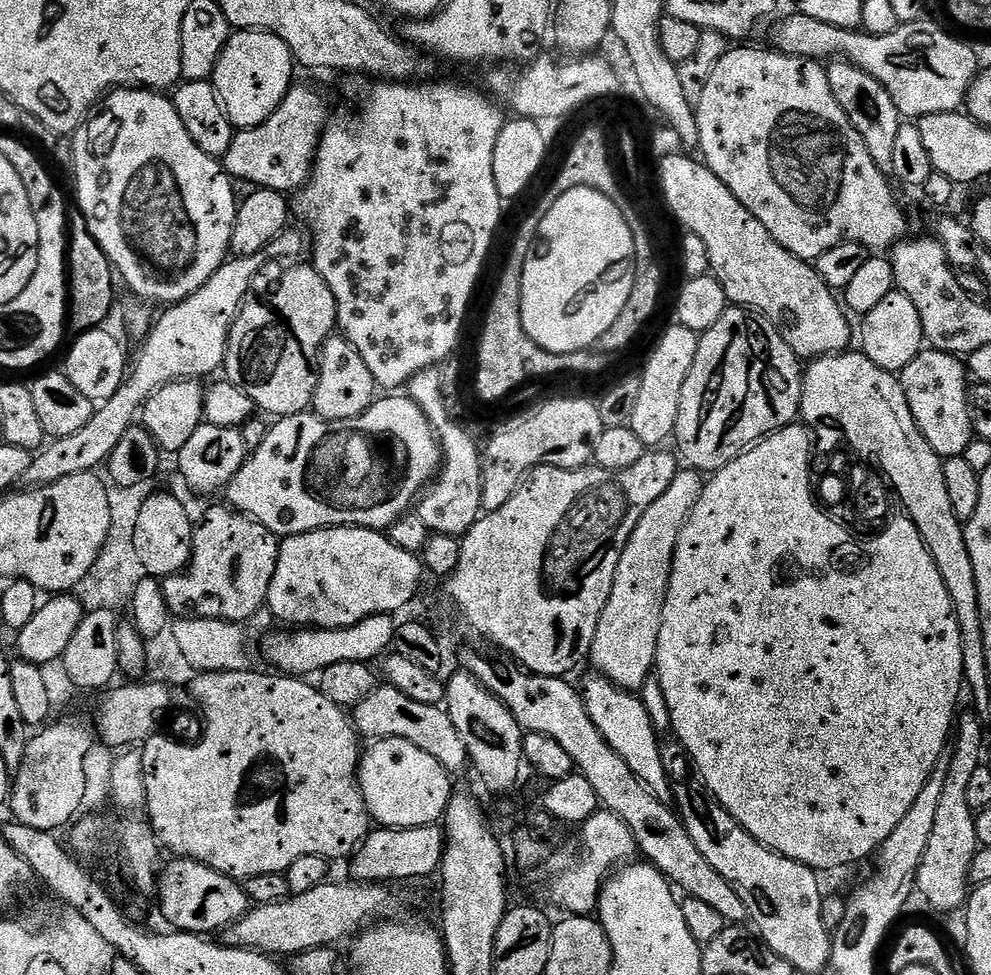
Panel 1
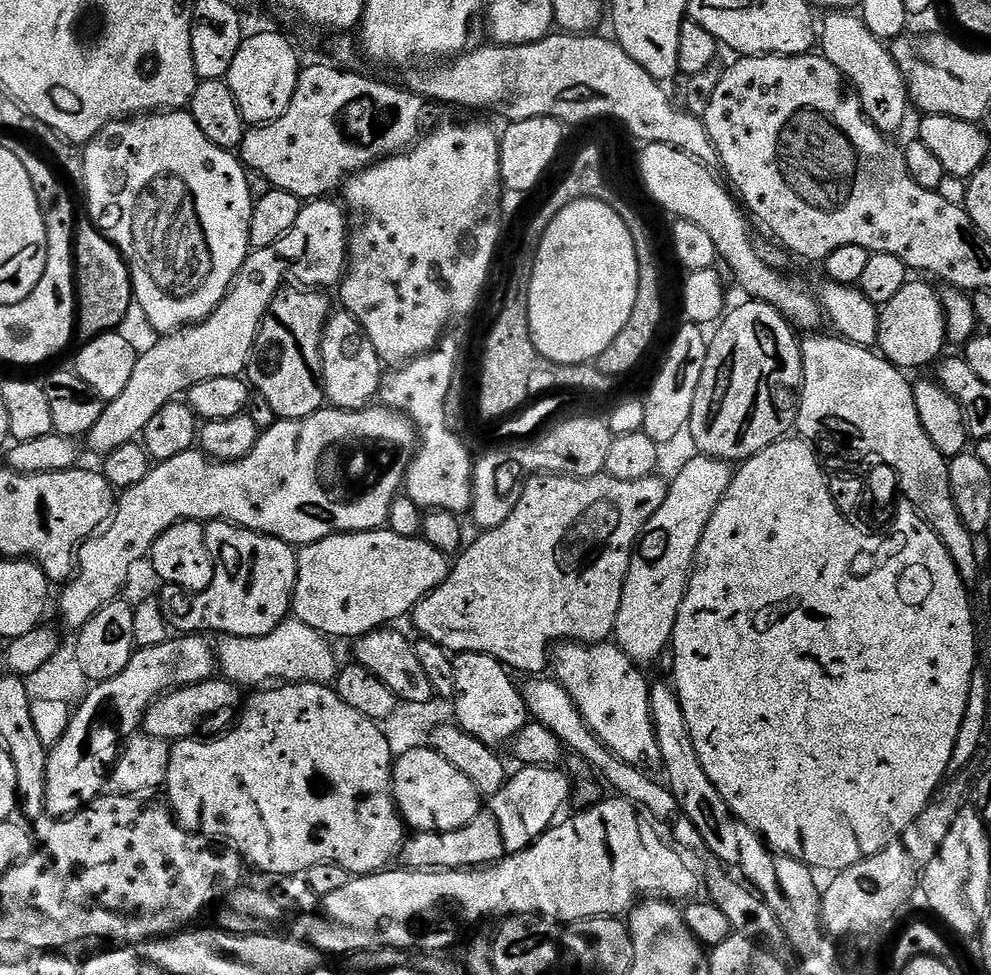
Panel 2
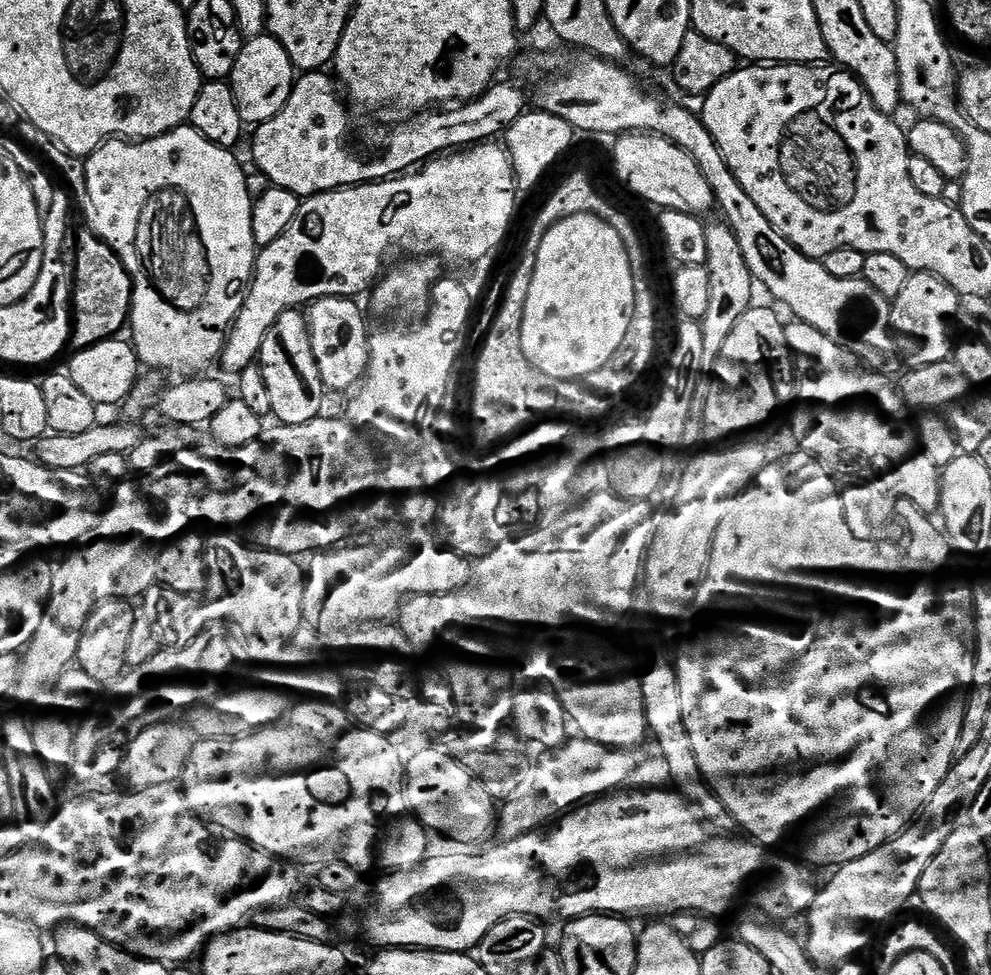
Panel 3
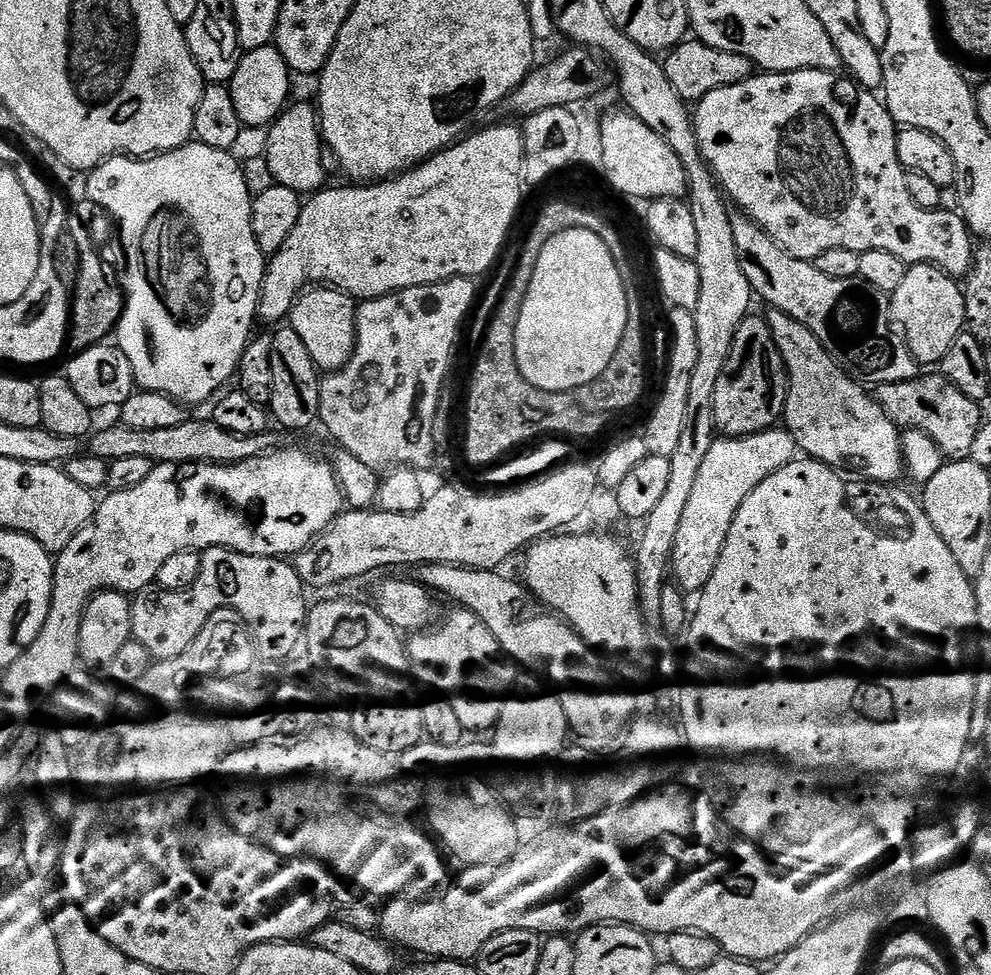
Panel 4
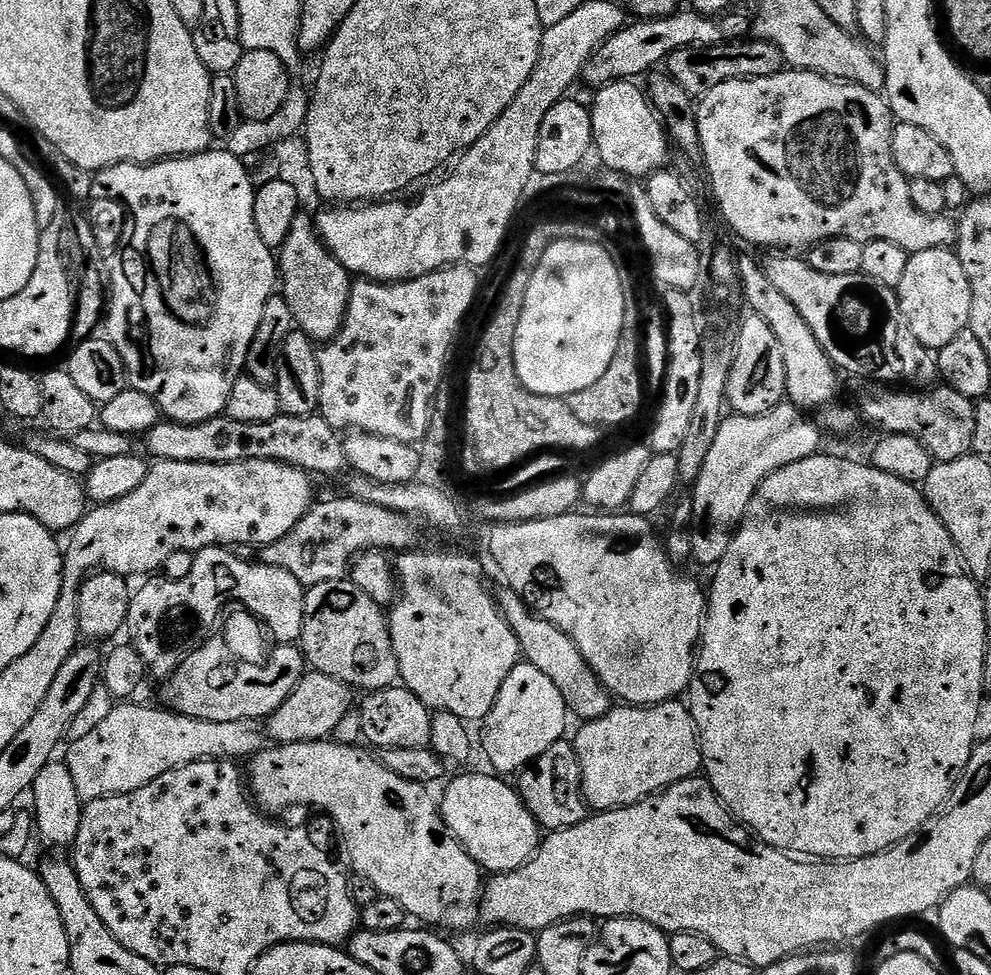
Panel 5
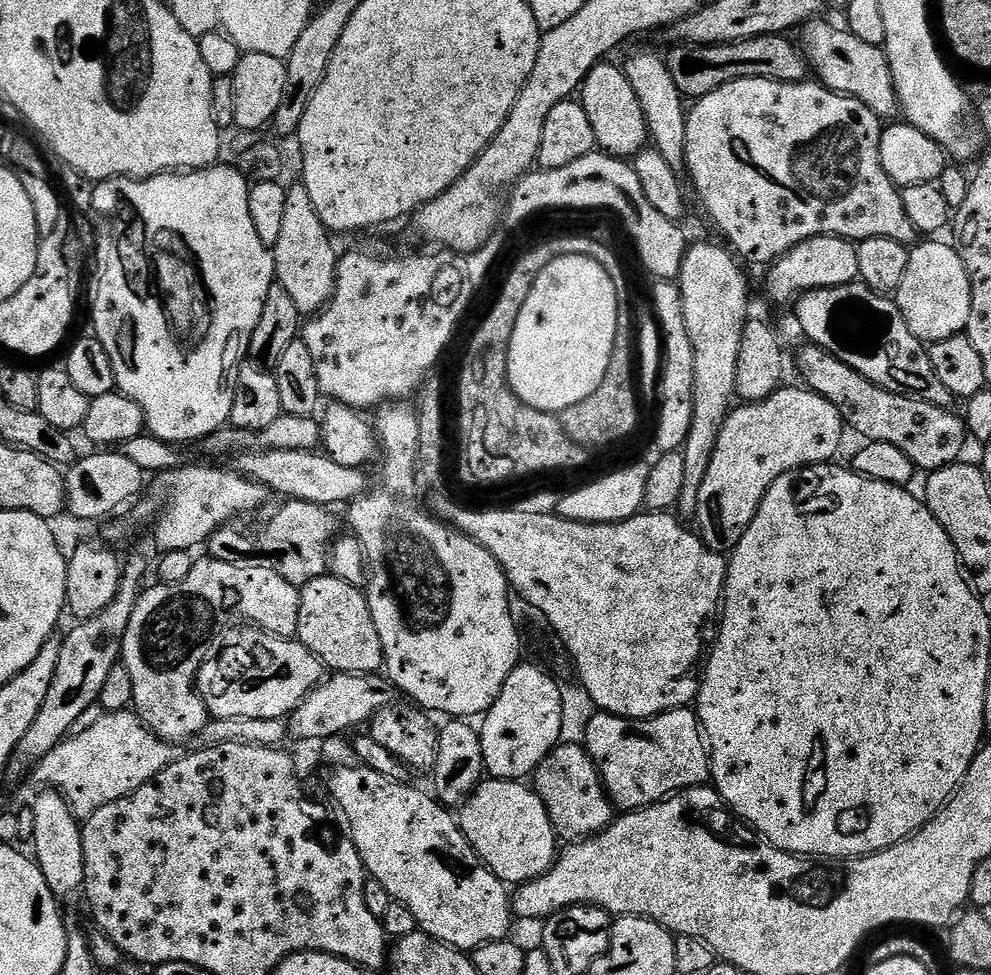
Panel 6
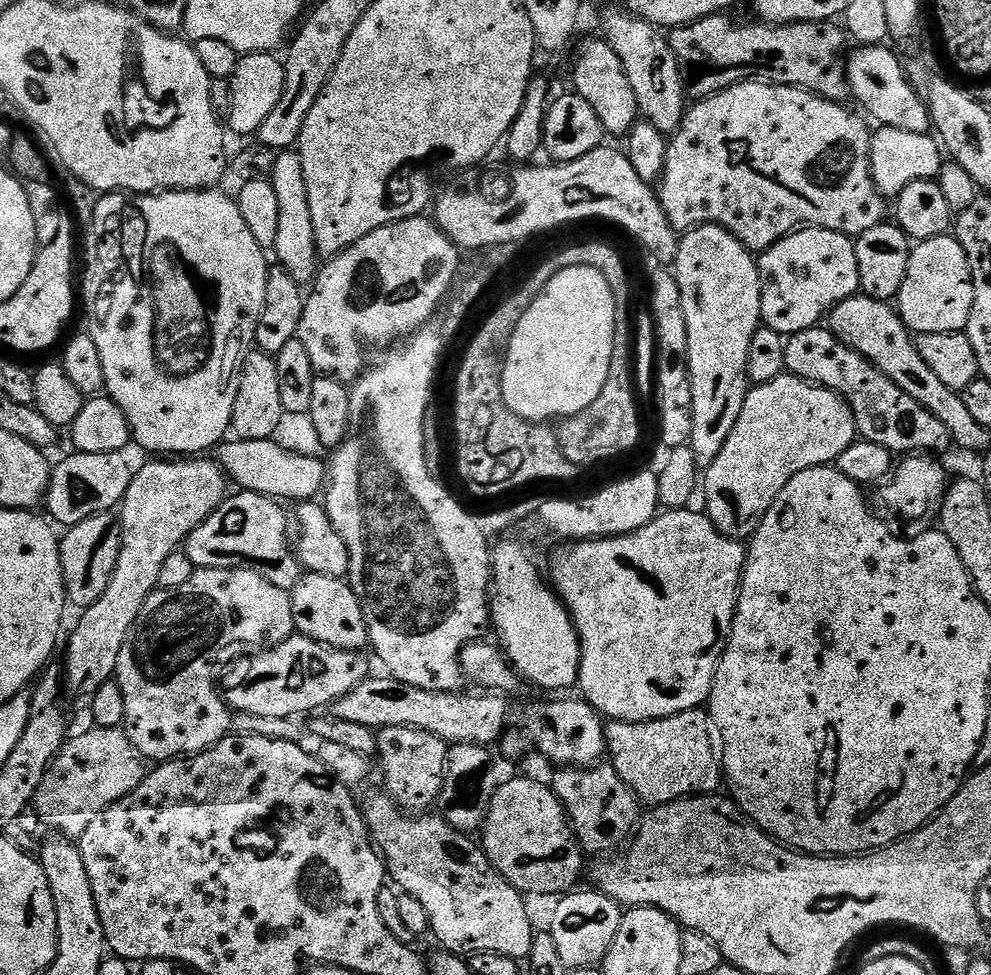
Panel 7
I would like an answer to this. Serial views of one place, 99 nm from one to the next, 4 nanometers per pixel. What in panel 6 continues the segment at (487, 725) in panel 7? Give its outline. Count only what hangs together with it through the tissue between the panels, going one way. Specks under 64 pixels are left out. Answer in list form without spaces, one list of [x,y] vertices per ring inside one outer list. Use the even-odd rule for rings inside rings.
[[[350,672],[329,675],[317,684],[313,692],[287,717],[291,739],[324,741],[331,736],[343,736],[359,724],[367,725],[378,710],[397,703],[398,693],[392,681],[384,674],[357,676]]]

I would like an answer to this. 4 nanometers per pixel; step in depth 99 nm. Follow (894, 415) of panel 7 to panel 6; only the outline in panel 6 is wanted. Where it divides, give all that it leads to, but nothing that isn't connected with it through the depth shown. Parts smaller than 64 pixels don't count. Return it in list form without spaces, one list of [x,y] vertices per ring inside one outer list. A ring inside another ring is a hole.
[[[811,342],[805,343],[805,345],[805,348],[796,356],[797,362],[800,363],[800,376],[805,380],[801,381],[811,391],[817,392],[822,398],[826,398],[826,402],[835,406],[840,411],[840,417],[844,419],[845,425],[851,431],[853,428],[861,436],[861,441],[890,442],[890,446],[898,446],[898,450],[902,450],[902,454],[906,454],[906,458],[910,458],[910,462],[914,462],[917,469],[923,470],[925,473],[950,466],[963,457],[960,455],[964,452],[964,443],[969,443],[970,437],[963,415],[959,411],[952,408],[939,408],[909,396],[894,394],[890,390],[870,382],[870,378],[858,374],[858,370],[846,366],[846,362],[842,362],[825,348],[819,348],[817,344]]]

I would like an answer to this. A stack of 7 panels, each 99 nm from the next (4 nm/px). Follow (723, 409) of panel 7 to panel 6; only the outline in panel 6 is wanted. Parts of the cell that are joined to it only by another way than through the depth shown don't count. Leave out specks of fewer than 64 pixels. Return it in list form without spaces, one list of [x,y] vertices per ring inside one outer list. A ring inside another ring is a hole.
[[[696,244],[693,248],[691,245],[684,253],[678,277],[686,330],[690,330],[690,342],[694,346],[694,418],[682,449],[686,467],[678,505],[679,515],[684,518],[695,517],[698,490],[702,490],[706,470],[710,470],[714,458],[714,446],[718,446],[718,434],[737,399],[738,354],[742,350],[744,327],[750,319],[748,280],[740,269],[741,261],[724,248],[716,244]]]

